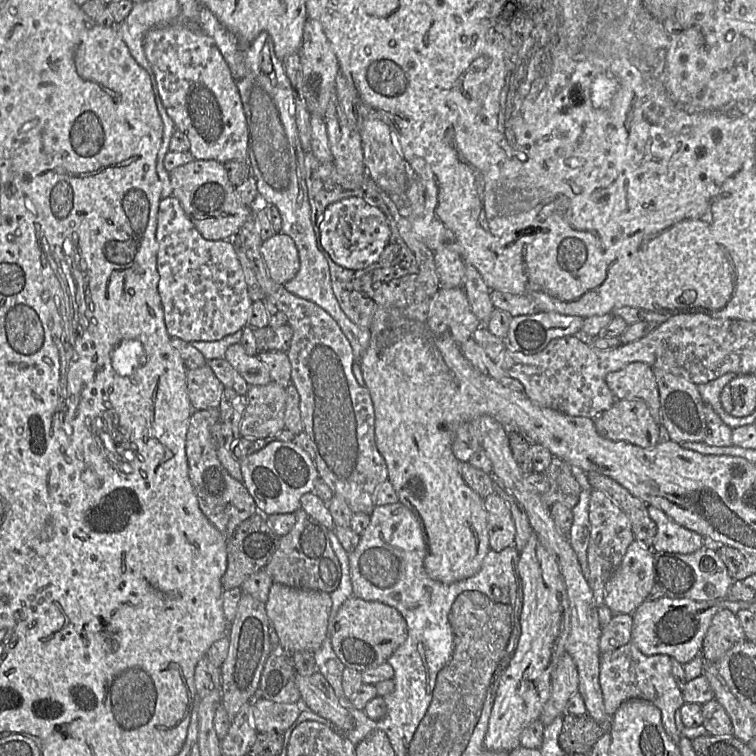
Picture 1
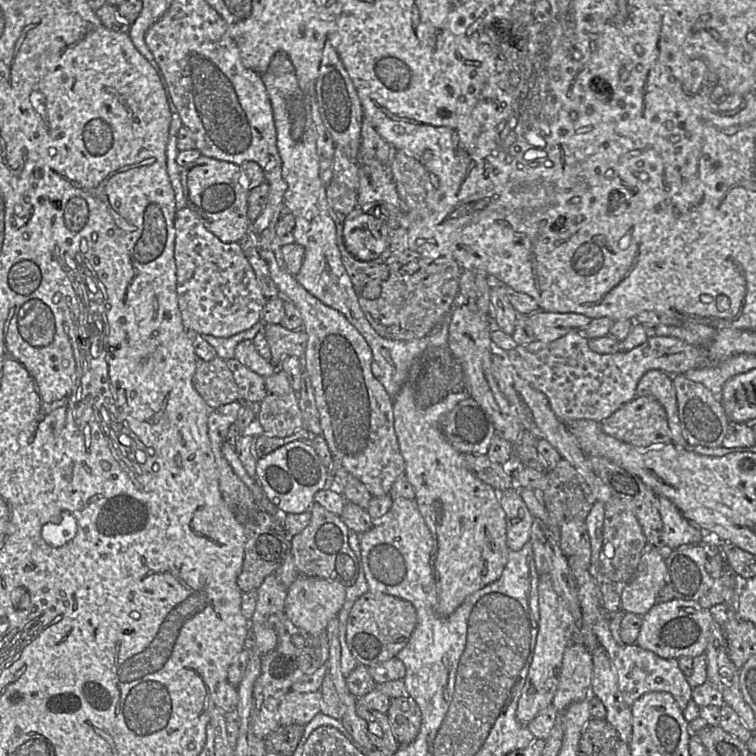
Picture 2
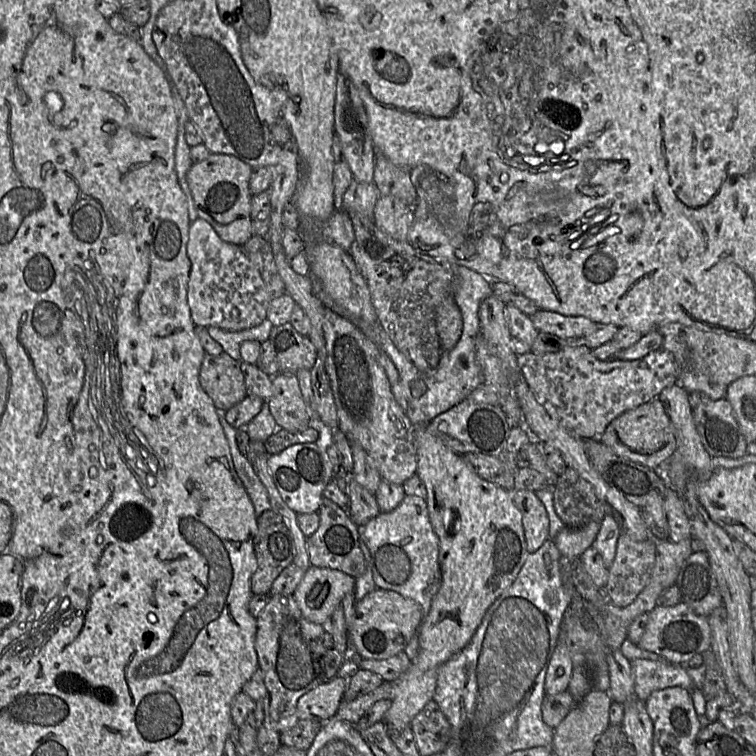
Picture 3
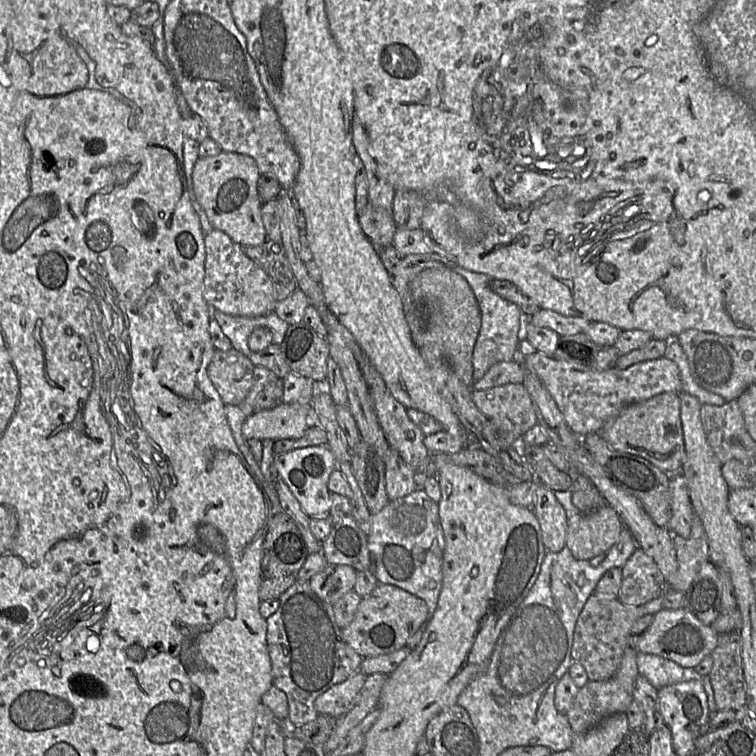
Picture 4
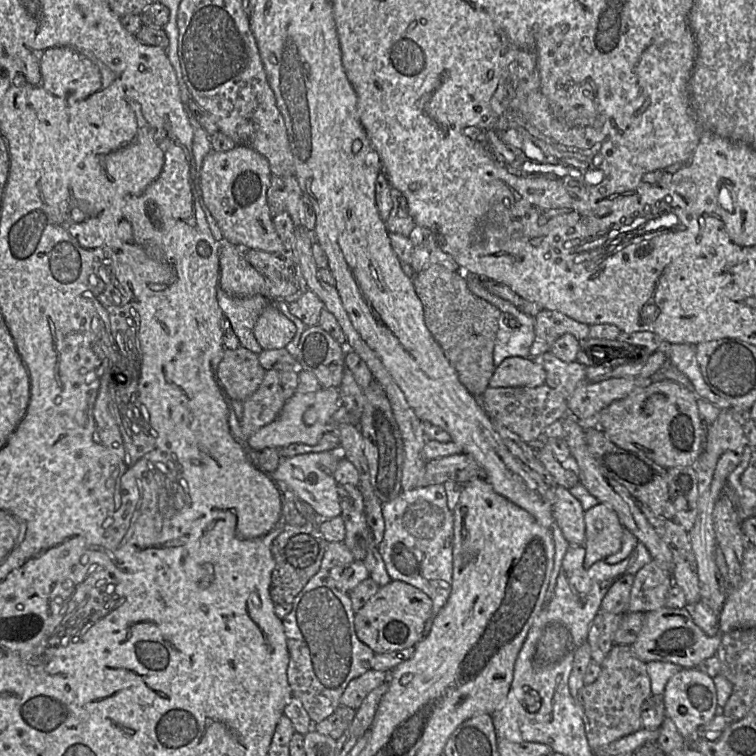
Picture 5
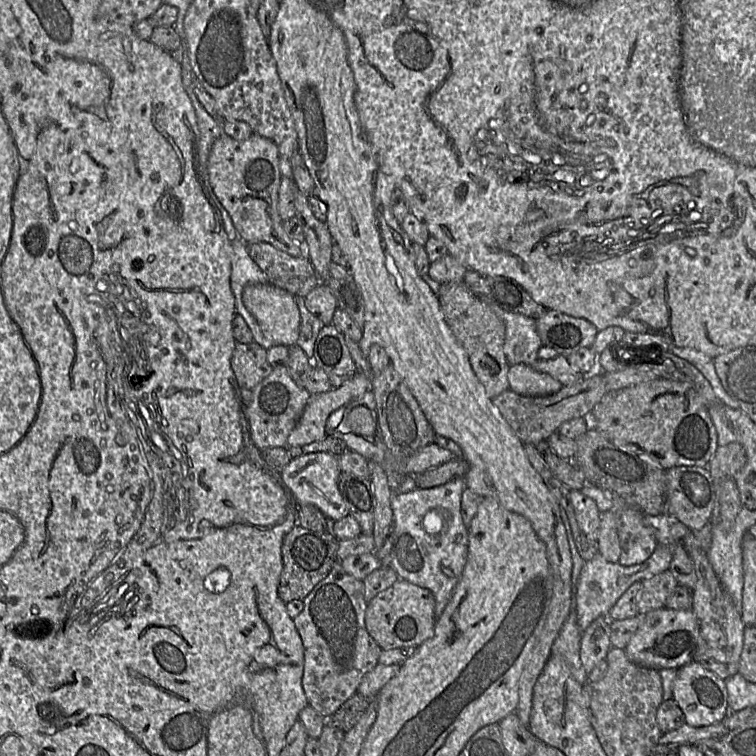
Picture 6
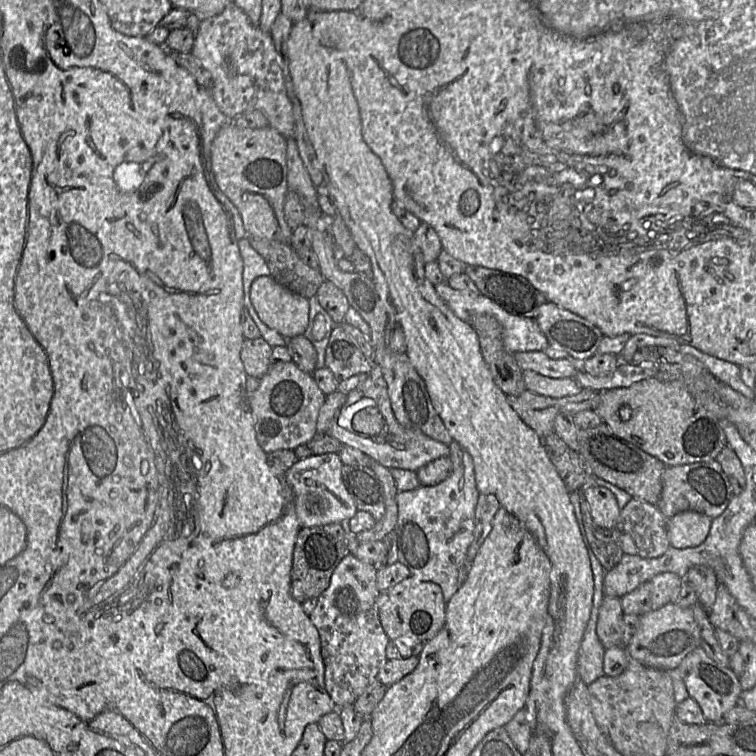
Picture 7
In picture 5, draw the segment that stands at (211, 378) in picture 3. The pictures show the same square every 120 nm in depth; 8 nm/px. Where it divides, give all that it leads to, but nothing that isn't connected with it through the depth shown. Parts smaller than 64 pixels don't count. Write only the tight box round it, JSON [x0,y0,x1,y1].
[216,346,265,402]

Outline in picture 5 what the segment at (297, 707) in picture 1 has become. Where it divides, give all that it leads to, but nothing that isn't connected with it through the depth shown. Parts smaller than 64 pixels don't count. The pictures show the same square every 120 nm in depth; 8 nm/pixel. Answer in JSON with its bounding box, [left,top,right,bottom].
[340,669,389,709]

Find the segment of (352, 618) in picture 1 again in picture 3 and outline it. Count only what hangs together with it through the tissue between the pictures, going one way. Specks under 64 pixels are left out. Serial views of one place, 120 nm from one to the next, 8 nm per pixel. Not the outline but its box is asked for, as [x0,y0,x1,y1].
[350,588,423,660]

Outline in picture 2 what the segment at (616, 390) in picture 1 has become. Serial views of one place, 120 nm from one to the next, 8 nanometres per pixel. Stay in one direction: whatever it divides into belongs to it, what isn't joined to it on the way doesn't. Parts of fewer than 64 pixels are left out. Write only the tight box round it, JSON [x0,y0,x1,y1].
[636,370,690,448]

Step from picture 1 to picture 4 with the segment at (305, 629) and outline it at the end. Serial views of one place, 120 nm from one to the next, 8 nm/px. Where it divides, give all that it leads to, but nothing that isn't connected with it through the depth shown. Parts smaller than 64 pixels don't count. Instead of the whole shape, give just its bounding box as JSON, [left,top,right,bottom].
[309,565,357,605]

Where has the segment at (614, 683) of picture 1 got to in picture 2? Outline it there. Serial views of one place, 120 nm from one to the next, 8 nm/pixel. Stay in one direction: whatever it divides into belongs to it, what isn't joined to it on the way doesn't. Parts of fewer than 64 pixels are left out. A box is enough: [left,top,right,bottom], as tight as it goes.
[593,612,693,710]

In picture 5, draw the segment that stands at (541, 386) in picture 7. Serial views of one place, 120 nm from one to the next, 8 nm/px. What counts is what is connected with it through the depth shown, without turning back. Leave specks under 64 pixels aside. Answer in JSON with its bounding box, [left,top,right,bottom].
[489,357,546,387]

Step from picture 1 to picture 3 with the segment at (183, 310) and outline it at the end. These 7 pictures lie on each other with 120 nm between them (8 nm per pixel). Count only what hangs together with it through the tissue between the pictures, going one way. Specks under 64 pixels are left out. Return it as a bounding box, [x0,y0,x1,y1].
[187,218,270,331]

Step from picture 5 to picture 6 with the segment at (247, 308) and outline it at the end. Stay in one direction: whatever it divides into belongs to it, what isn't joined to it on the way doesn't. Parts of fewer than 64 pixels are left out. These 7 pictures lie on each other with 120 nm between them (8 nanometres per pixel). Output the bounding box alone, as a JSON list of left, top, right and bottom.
[230,239,275,350]

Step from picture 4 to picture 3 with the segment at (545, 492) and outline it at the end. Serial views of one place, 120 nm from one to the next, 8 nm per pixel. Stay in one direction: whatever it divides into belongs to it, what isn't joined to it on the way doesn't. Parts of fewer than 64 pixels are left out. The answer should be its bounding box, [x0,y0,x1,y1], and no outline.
[510,491,549,553]

